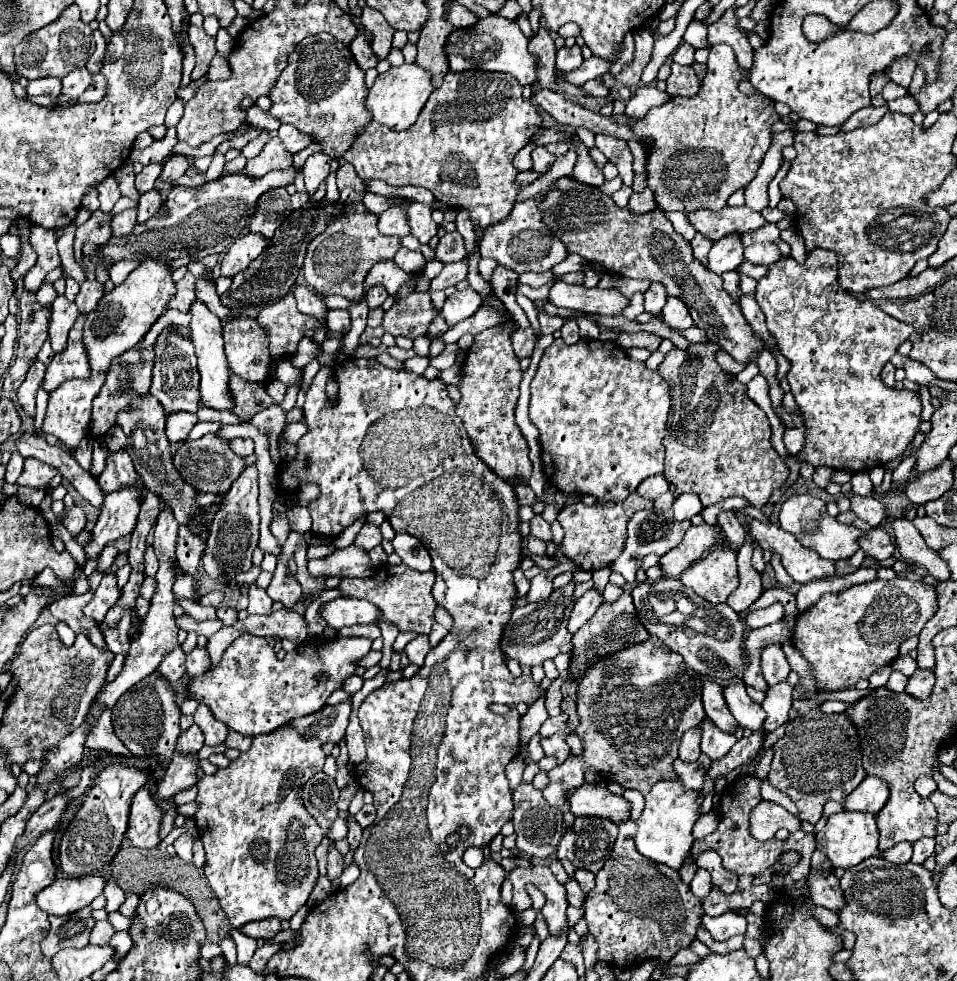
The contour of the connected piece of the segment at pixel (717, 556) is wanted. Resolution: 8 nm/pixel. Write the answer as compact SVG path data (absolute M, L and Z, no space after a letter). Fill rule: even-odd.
M717 548L711 550L705 558L691 564L683 574L681 582L691 586L701 598L711 604L725 602L727 596L739 586L737 556L733 550Z

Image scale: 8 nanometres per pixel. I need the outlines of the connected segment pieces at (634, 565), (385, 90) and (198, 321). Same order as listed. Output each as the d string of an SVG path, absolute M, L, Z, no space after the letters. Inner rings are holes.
M641 510L641 512L637 512L637 514L629 520L629 526L627 526L629 536L627 536L627 542L625 542L625 550L623 550L623 554L611 564L611 570L619 572L629 584L633 584L635 572L637 572L639 564L641 564L641 558L647 556L647 554L663 556L665 552L669 552L671 548L675 548L675 546L683 540L683 536L685 536L685 532L687 532L689 526L691 526L689 520L683 520L683 522L675 520L669 510L667 510L667 512L655 512L655 510Z
M417 64L391 66L385 74L379 74L373 86L369 88L369 96L365 98L365 108L369 108L373 120L377 120L379 124L389 126L391 130L405 130L417 120L431 92L433 92L431 74L427 70L419 68Z
M195 300L191 304L191 340L199 358L199 374L201 374L201 402L207 408L215 408L215 410L231 410L233 408L233 400L229 396L229 386L227 386L227 378L229 378L229 366L225 360L225 352L223 352L223 336L221 336L221 320L209 312L209 308L205 308L205 304L201 300Z

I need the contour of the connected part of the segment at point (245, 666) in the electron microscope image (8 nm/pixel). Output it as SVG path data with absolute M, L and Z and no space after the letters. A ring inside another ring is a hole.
M241 634L223 652L221 662L209 674L189 682L189 694L199 702L205 702L213 716L233 730L245 736L269 734L289 720L319 712L329 694L339 690L345 678L355 674L355 662L361 660L369 650L369 638L309 638L279 660L265 638ZM319 672L327 672L329 680L317 684L315 674Z

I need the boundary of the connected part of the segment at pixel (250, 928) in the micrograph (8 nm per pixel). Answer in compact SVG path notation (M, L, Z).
M277 918L255 920L253 924L245 924L245 928L241 928L241 932L243 932L245 936L251 936L251 938L255 938L255 940L273 938L279 930L281 930L281 920L277 920Z

